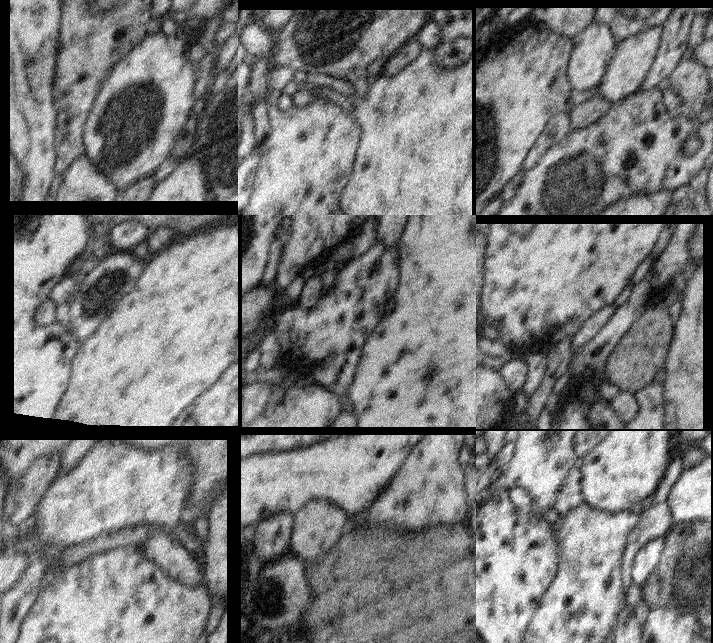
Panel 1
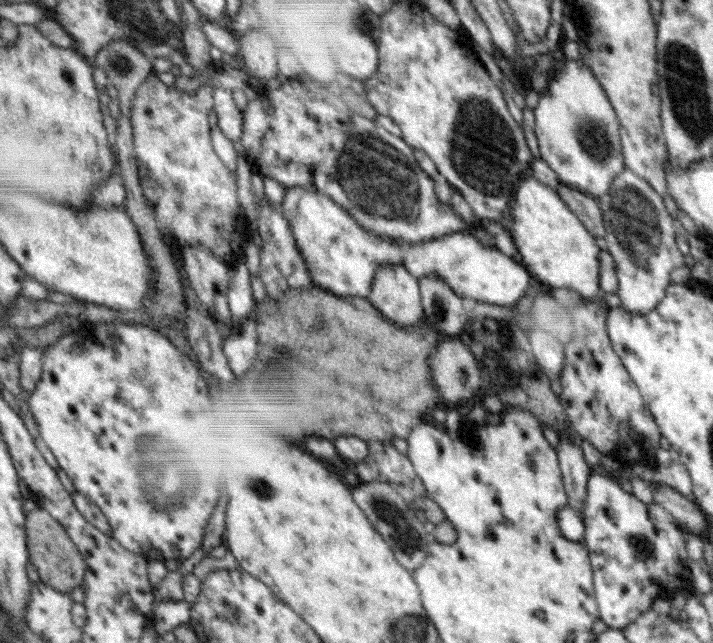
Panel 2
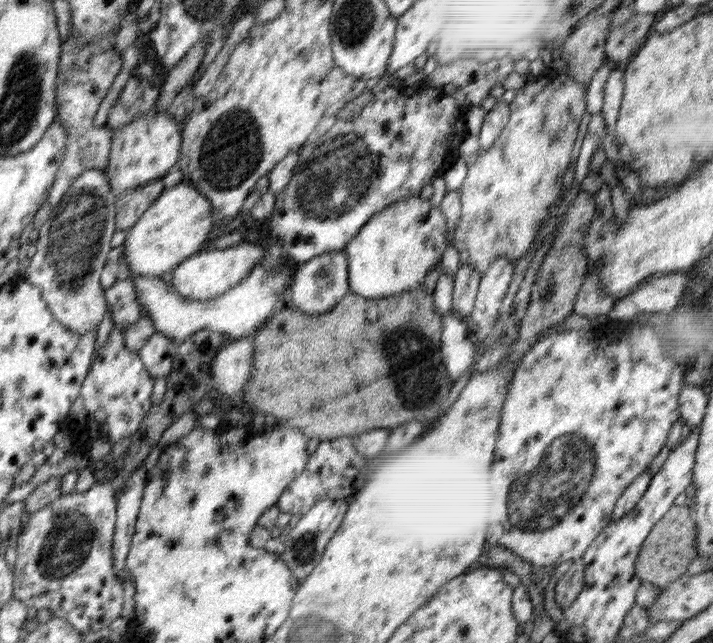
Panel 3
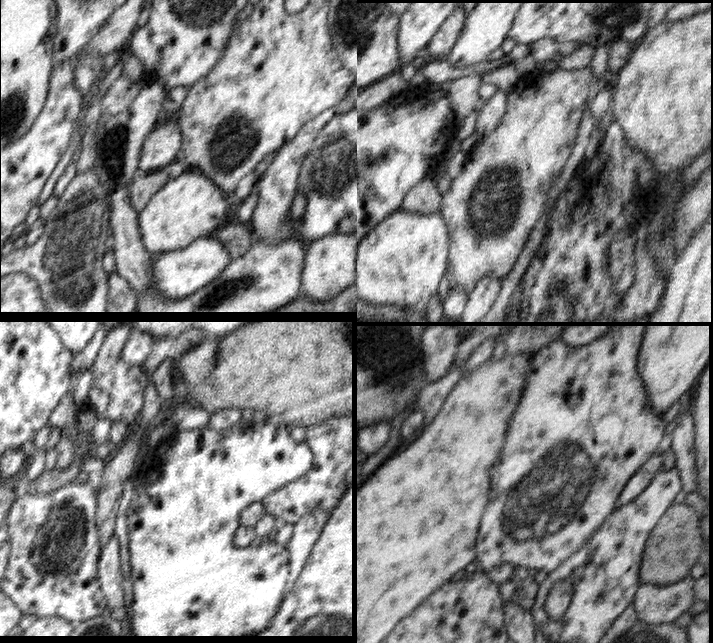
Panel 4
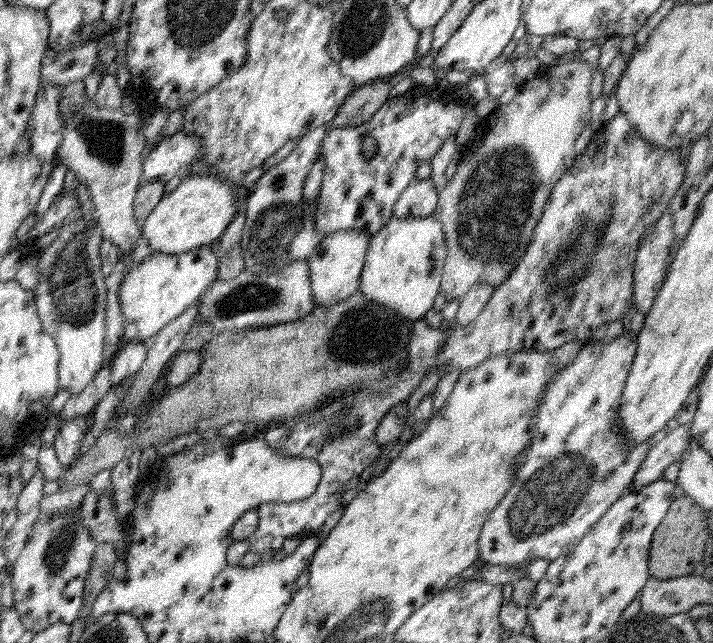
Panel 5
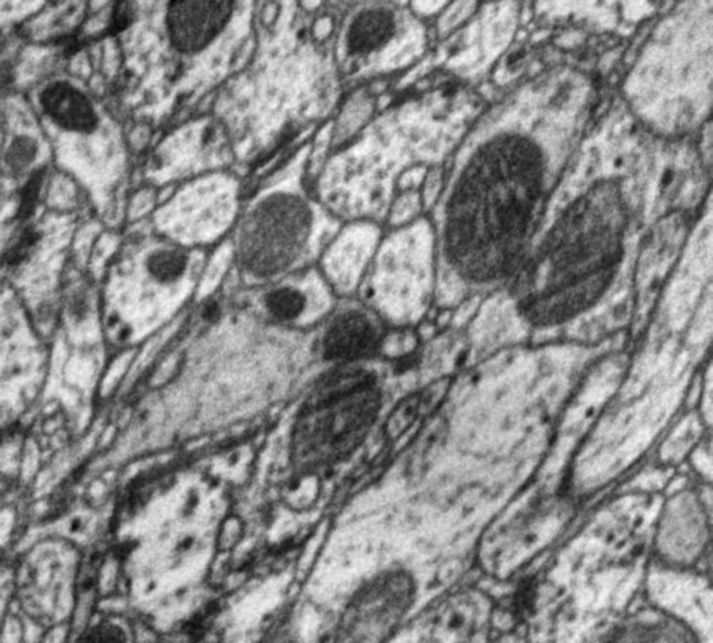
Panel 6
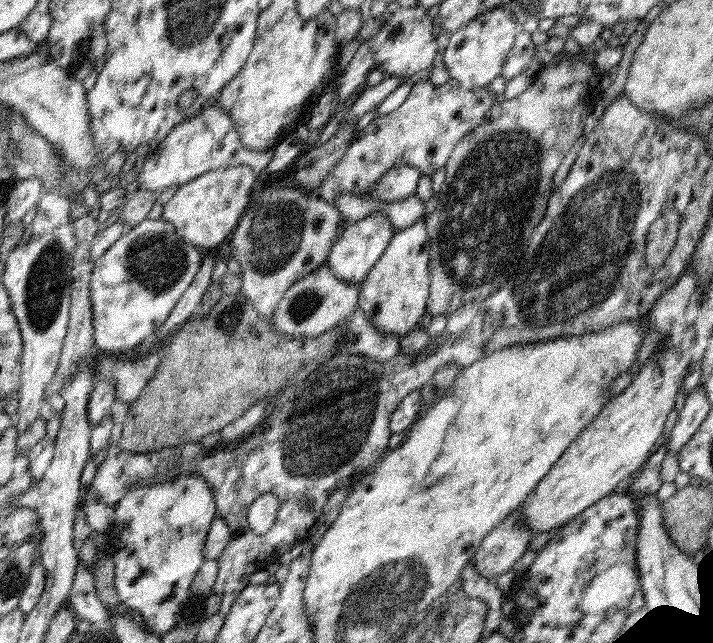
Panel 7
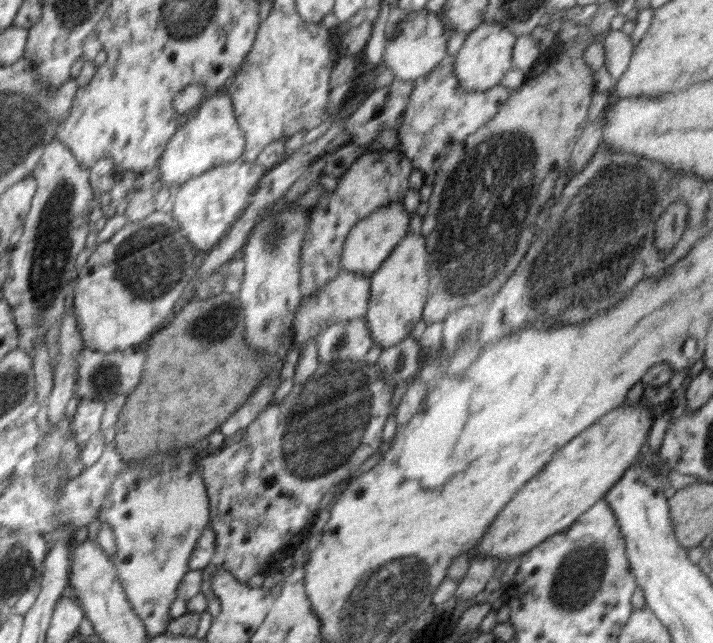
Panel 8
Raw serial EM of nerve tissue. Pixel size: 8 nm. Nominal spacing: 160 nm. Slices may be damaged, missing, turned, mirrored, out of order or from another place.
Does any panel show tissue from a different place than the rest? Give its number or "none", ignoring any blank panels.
none

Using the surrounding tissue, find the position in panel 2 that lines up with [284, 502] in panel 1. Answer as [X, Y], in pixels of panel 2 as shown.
[431, 282]

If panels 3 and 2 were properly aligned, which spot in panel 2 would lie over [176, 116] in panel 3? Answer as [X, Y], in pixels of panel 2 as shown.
[536, 116]

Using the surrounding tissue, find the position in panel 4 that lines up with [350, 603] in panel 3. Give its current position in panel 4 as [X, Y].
[345, 596]

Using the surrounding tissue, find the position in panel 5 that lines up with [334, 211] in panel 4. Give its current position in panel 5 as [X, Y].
[333, 221]

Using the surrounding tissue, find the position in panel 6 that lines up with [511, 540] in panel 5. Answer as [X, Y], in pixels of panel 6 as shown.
[511, 540]

